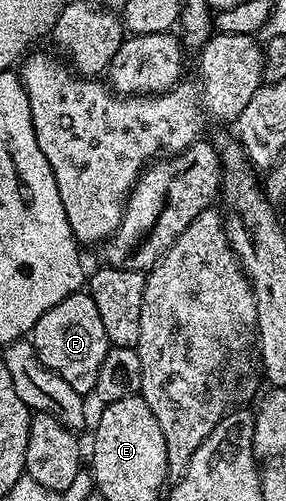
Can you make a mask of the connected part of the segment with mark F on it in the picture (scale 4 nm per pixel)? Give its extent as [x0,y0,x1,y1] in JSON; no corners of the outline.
[29,292,112,396]

